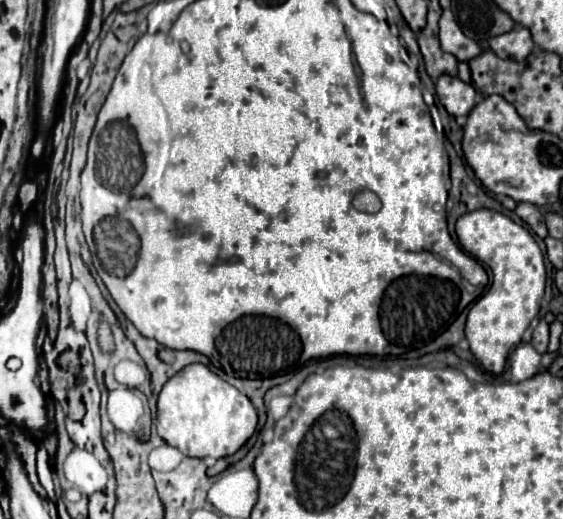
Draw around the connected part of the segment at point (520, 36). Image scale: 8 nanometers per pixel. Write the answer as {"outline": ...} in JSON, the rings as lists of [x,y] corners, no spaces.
{"outline":[[[516,27],[504,35],[490,39],[490,49],[502,59],[524,61],[530,55],[532,47],[534,47],[534,43],[532,43],[530,31],[526,27]]]}

